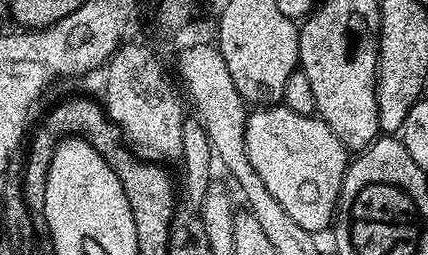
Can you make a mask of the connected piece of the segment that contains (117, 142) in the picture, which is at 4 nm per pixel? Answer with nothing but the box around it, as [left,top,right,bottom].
[21,95,162,205]

